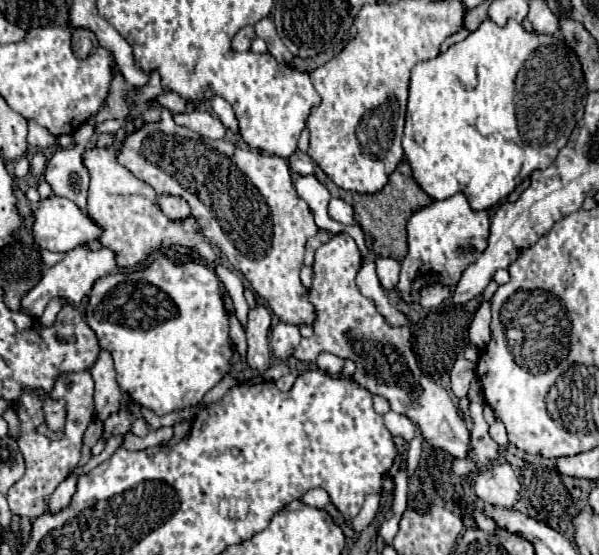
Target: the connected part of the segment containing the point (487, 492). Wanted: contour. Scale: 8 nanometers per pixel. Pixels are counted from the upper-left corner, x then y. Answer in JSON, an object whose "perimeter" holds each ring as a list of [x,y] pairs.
{"perimeter":[[[499,463],[479,471],[473,491],[475,495],[495,507],[513,507],[519,501],[519,481],[509,463]]]}

